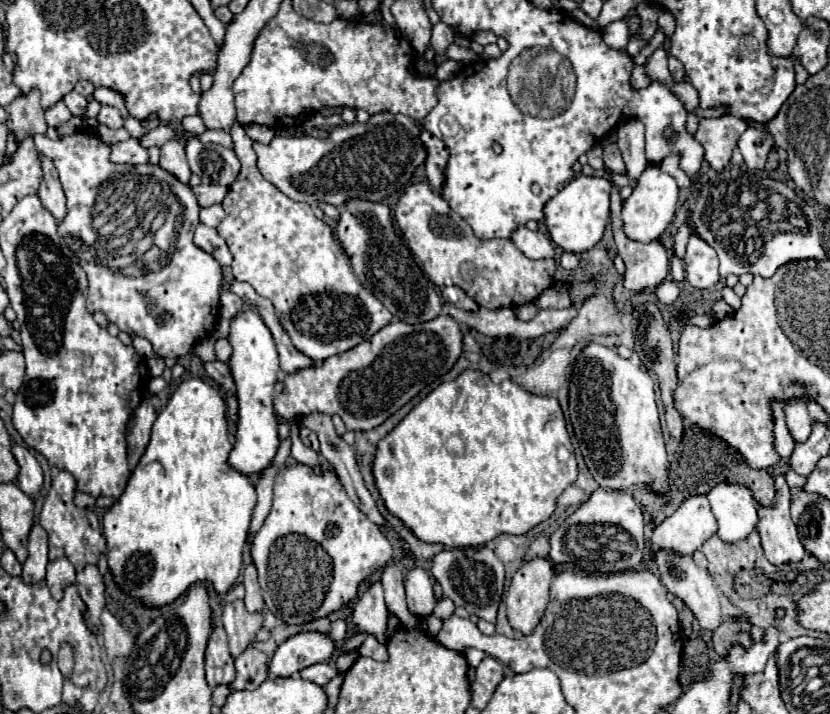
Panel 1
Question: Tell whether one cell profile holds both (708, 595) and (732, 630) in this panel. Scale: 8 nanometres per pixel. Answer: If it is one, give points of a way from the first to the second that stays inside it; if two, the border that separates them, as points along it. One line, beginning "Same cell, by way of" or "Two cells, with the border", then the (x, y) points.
Two cells, with the border (713, 631), (716, 631), (716, 628), (720, 627), (720, 624), (722, 624), (722, 622), (726, 619), (726, 616)

